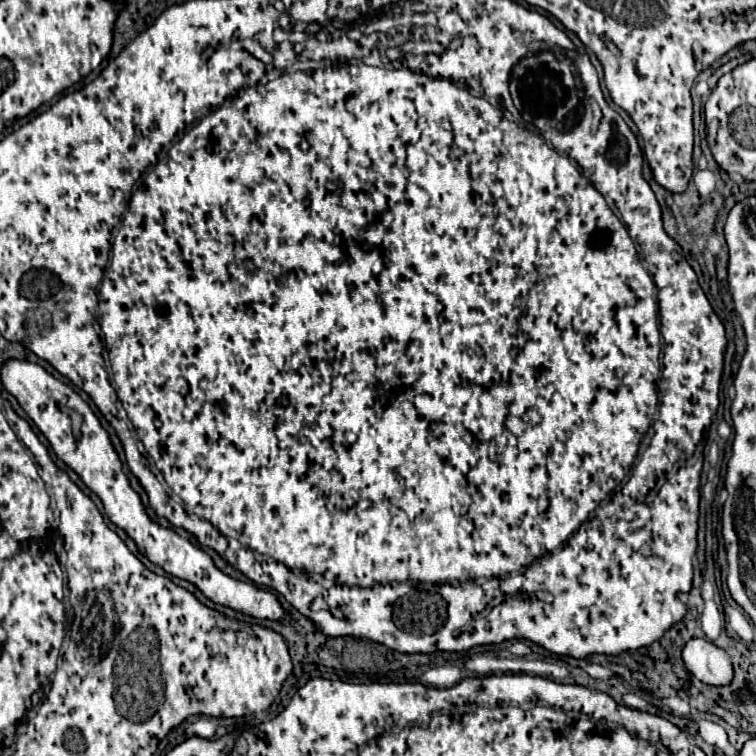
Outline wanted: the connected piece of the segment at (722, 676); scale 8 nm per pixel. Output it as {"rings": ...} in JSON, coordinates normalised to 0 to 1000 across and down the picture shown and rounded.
{"rings":[[[914,845],[903,856],[906,882],[933,906],[964,906],[970,901],[967,869],[935,845]]]}

